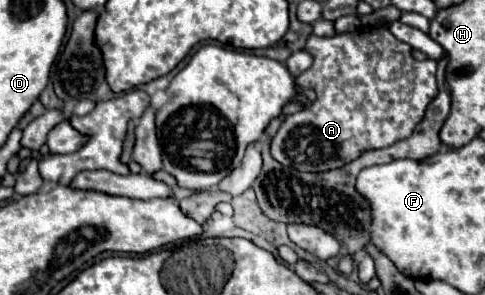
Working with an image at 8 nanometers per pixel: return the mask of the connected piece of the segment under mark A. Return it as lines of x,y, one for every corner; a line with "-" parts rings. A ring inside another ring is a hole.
385,26
359,28
345,34
335,34
331,38
319,38
311,34
307,38
305,50
313,56
313,66
305,70
301,76
297,76
295,82
301,88
313,88
317,92
317,100
307,110
287,116
281,122
277,134
273,136
271,156
283,166
293,166
295,170
301,172
327,172
333,168
341,168
343,164
359,158
367,150
387,148
397,140
411,136
413,128
423,120
429,102
437,96
437,82
435,82
437,62
431,58
415,60
411,54
413,48
399,42
-
383,58
397,58
397,62
401,64
399,78
381,80
375,74
375,68

